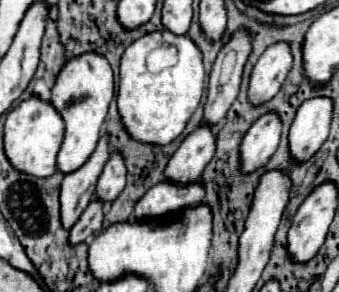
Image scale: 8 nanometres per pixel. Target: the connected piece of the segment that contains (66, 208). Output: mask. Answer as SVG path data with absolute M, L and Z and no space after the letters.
M102 135L90 159L80 169L64 175L60 189L60 221L64 229L70 229L80 219L88 203L94 199L96 181L108 159L110 159L108 137Z

